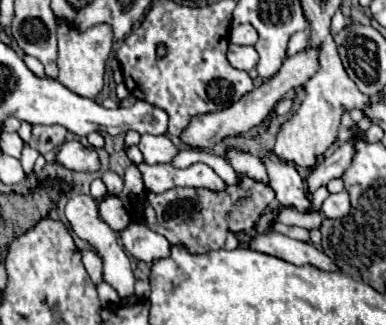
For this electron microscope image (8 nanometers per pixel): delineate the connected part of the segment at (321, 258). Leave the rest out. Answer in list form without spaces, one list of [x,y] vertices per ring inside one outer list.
[[[264,232],[260,236],[250,238],[248,244],[252,250],[282,258],[282,260],[292,262],[296,266],[310,264],[310,266],[324,270],[324,272],[338,272],[340,270],[322,250],[316,250],[312,244],[298,242],[298,240],[278,234],[278,232]]]

